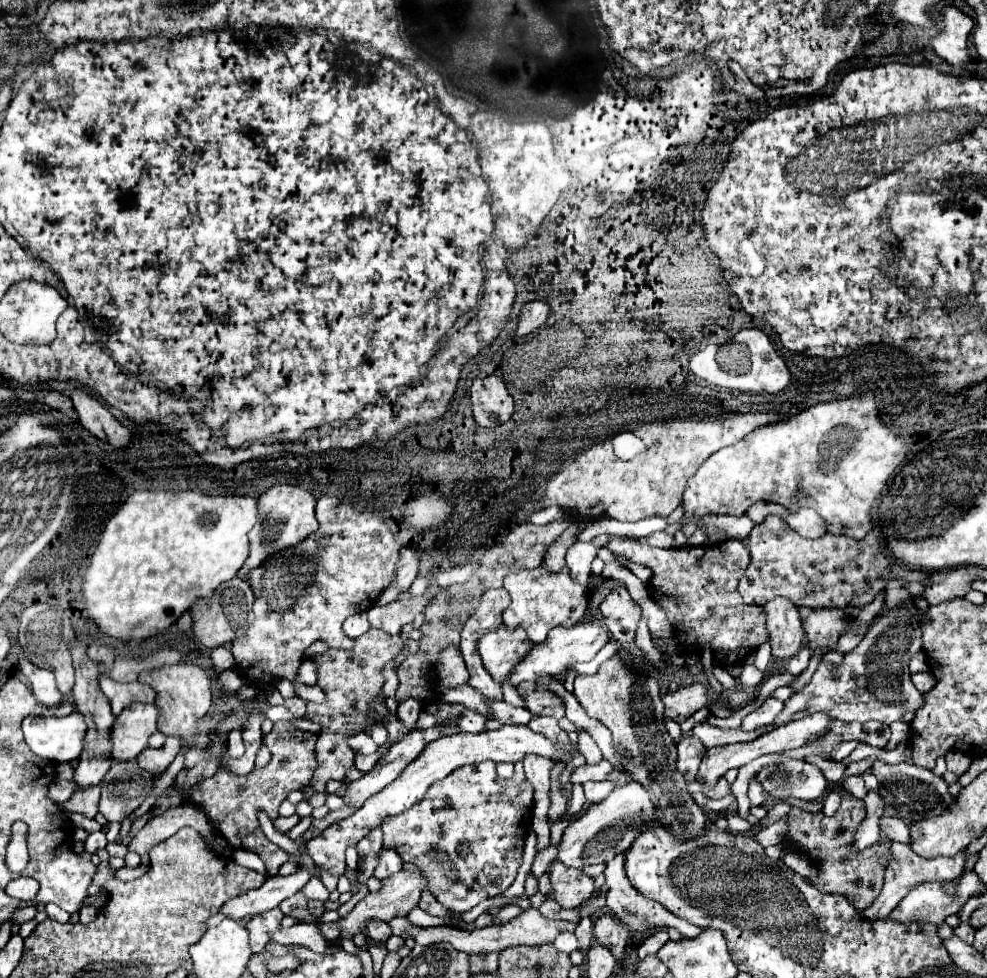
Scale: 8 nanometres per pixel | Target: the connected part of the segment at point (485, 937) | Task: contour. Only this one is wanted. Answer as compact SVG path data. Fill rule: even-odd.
M526 909L522 915L518 915L516 919L512 919L508 923L504 923L504 925L490 925L490 927L474 929L472 933L470 931L464 931L464 929L458 929L458 927L448 927L448 925L422 928L412 925L406 917L392 919L388 925L392 927L392 933L398 935L398 937L402 937L402 939L414 939L420 945L434 945L434 943L446 941L446 943L450 943L458 951L476 953L476 955L482 955L482 953L498 953L502 949L514 947L514 945L544 945L544 943L552 943L554 937L560 931L574 931L574 927L576 927L574 923L558 925L558 921L544 917L538 909Z

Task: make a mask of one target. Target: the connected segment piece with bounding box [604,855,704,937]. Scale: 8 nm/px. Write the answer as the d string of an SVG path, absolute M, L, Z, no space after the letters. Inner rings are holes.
M616 855L616 859L610 859L606 863L604 875L606 875L606 883L610 887L610 891L606 895L606 905L608 905L608 909L610 909L610 913L614 917L618 917L622 923L626 923L630 927L632 933L648 933L648 931L654 931L654 929L668 929L668 927L672 927L682 937L696 937L696 935L700 935L704 931L704 929L688 923L686 919L678 919L674 913L666 911L666 907L662 907L658 901L646 899L642 893L638 893L632 887L632 883L628 881L628 877L626 877L626 871L624 871L624 855Z

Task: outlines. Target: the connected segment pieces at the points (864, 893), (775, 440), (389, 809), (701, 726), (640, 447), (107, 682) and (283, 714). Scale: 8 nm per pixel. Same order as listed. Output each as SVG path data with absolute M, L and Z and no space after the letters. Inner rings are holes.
M844 793L838 811L832 817L802 809L792 809L788 815L790 829L786 833L788 849L804 855L818 871L818 877L808 879L810 885L814 885L822 893L844 895L860 911L870 907L870 903L874 903L874 899L880 895L884 883L884 871L886 871L886 865L880 863L880 859L886 861L890 859L888 851L848 851L854 841L854 833L858 825L864 821L864 817L866 817L864 803Z
M872 393L818 403L790 419L760 427L748 433L736 445L724 447L718 453L710 455L706 467L700 467L700 473L690 477L684 491L684 519L672 523L666 533L674 535L684 527L684 521L690 517L700 517L704 513L718 515L742 515L756 501L772 501L786 509L798 511L800 507L812 507L826 519L826 531L832 535L850 535L862 539L870 531L870 507L888 491L888 485L894 477L896 467L906 459L908 445L904 437L896 437L878 415L878 407ZM802 487L802 499L828 499L828 501L798 501L798 489Z
M504 725L498 731L486 731L480 735L472 735L472 733L458 733L452 737L444 737L444 739L436 739L430 745L424 747L422 755L418 755L408 767L406 771L402 771L402 775L390 783L390 787L384 787L378 795L370 797L362 809L358 809L354 815L342 819L340 823L334 823L330 827L326 827L318 837L310 839L306 843L306 849L313 859L315 865L320 869L320 879L322 883L326 883L328 891L334 891L337 888L338 879L346 870L346 849L350 845L356 845L362 837L366 837L374 827L380 827L382 821L386 817L398 815L406 809L410 809L412 805L420 803L424 799L424 793L428 791L428 787L438 781L444 779L446 775L450 775L454 769L462 767L462 765L470 765L470 763L482 763L482 761L508 761L508 763L518 763L522 761L526 755L536 753L548 759L570 759L574 745L562 745L562 743L554 743L550 739L546 739L544 735L538 735L534 731L530 731L530 727L526 725Z
M704 722L696 724L689 737L699 738L707 747L715 747L728 745L728 743L754 741L758 735L760 735L758 729L756 731L742 731L742 729L725 730Z
M620 433L620 435L614 437L614 453L622 461L628 461L628 459L632 459L634 455L638 455L642 451L646 451L646 445L636 435L632 435L632 433Z
M110 677L100 679L100 689L104 697L110 701L112 713L120 715L130 703L140 701L140 703L154 703L156 693L142 683L116 683Z
M282 705L282 707L268 707L266 709L266 717L270 719L270 721L278 721L278 719L294 719L292 717L292 713Z

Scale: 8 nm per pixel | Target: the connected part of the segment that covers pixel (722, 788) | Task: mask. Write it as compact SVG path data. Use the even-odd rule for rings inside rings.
M722 777L714 787L709 787L706 795L712 799L721 799L725 797L728 791L730 791L730 785L728 785L728 781L726 781L726 778Z

